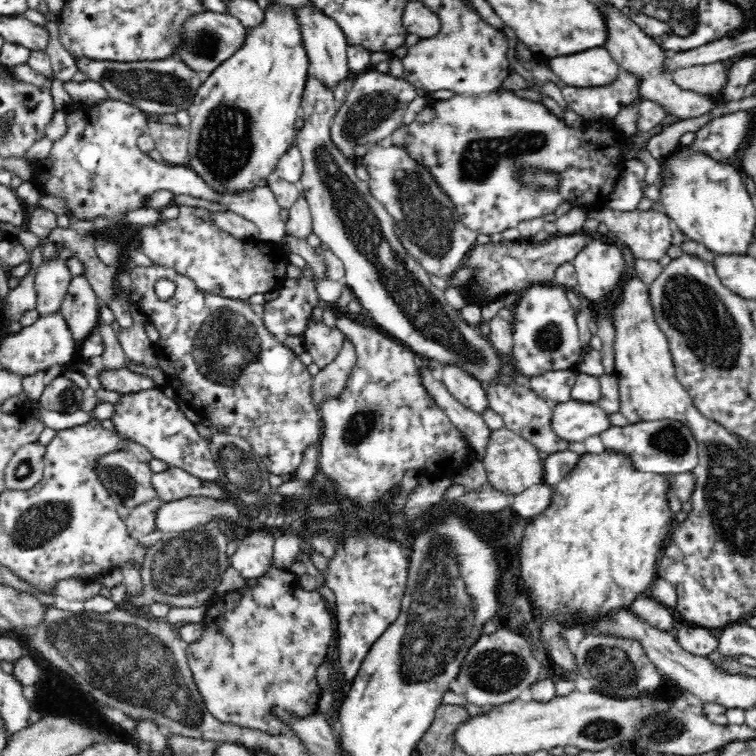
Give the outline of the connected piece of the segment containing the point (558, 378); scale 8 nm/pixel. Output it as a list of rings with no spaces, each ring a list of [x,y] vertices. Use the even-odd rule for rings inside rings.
[[[577,369],[552,370],[552,372],[546,372],[542,376],[532,377],[526,381],[538,396],[546,396],[554,402],[561,403],[572,399],[571,390],[578,376]]]

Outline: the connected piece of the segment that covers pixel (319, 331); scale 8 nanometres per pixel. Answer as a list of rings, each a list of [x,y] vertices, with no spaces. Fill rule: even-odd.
[[[314,319],[308,324],[307,332],[302,338],[305,350],[312,355],[314,364],[321,370],[338,356],[344,343],[343,333],[339,329],[331,329]]]

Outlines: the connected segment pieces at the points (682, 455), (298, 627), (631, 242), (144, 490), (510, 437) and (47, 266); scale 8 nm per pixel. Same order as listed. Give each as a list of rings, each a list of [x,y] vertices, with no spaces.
[[[664,418],[648,422],[628,423],[626,426],[610,426],[599,434],[604,448],[624,451],[633,458],[638,470],[656,474],[682,474],[696,470],[699,461],[698,440],[690,427],[674,418]]]
[[[268,569],[268,572],[260,578],[247,580],[246,586],[238,592],[230,592],[224,597],[207,604],[207,611],[203,622],[205,623],[205,636],[201,638],[197,644],[185,645],[185,651],[191,670],[193,671],[193,677],[196,681],[198,690],[206,703],[207,709],[210,714],[213,714],[220,722],[233,722],[244,727],[257,727],[258,730],[264,730],[268,734],[282,734],[289,733],[286,725],[282,724],[282,721],[278,721],[276,717],[271,716],[270,708],[272,706],[282,706],[286,710],[293,711],[293,714],[312,714],[317,712],[317,704],[321,694],[322,688],[319,686],[316,678],[316,668],[322,664],[324,656],[328,654],[328,646],[330,642],[334,640],[334,615],[327,604],[326,599],[319,594],[317,590],[306,591],[298,581],[292,571],[281,571],[278,569]]]
[[[604,206],[599,209],[588,209],[587,218],[606,224],[635,257],[646,260],[660,260],[666,255],[666,250],[671,244],[672,232],[675,229],[673,220],[662,209],[642,211],[634,209],[622,212]]]
[[[124,449],[108,452],[96,460],[94,471],[108,494],[130,509],[155,497],[150,482],[153,472],[148,463],[140,462]]]
[[[506,427],[500,428],[500,430],[490,430],[490,435],[486,455],[482,461],[486,475],[488,475],[487,482],[490,483],[492,489],[500,491],[512,499],[530,486],[543,482],[543,460],[540,459],[539,451],[536,448]]]
[[[64,259],[43,262],[35,278],[36,308],[40,316],[60,312],[69,284],[74,276],[66,268]]]

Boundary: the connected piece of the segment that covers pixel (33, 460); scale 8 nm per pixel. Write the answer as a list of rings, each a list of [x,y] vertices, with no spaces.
[[[39,442],[22,446],[4,470],[4,490],[28,490],[45,472],[46,448]]]

